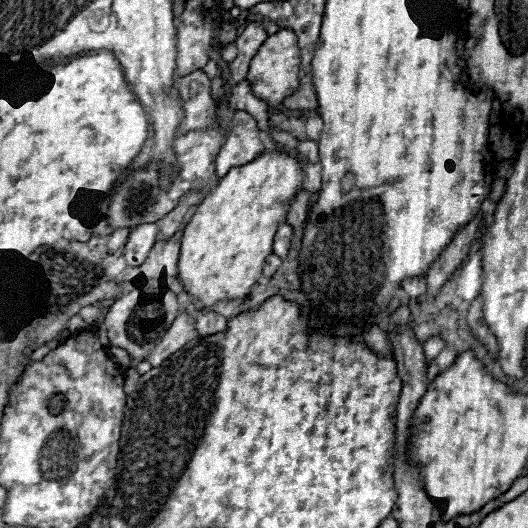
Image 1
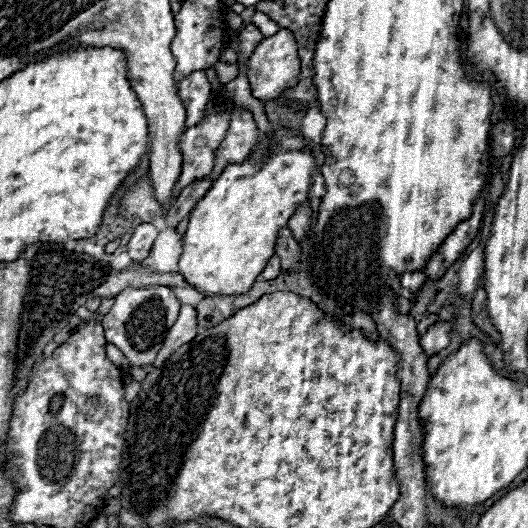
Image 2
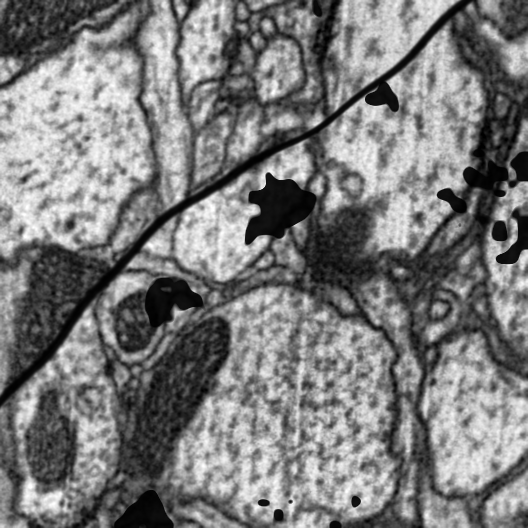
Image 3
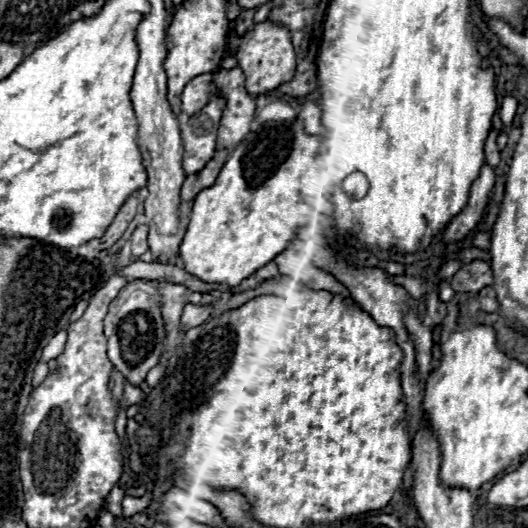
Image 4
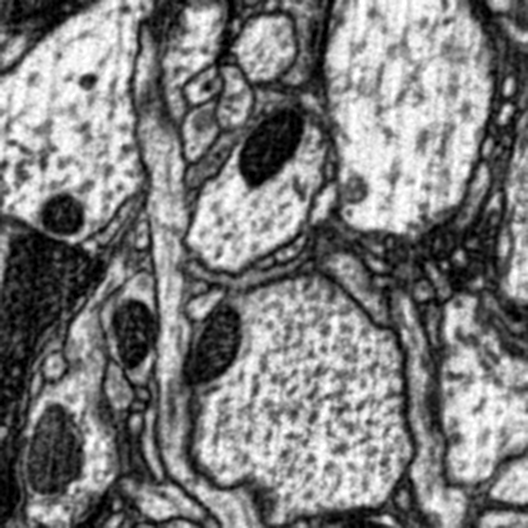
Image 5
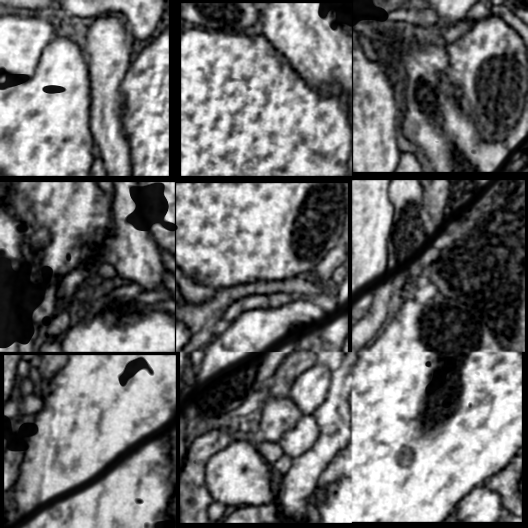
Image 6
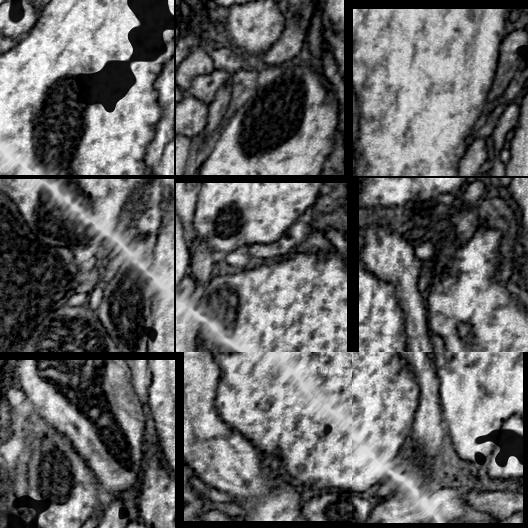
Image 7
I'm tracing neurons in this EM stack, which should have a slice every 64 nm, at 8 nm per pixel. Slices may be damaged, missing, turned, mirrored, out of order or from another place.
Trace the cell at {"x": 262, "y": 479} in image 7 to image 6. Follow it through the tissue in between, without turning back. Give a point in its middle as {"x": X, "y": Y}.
{"x": 297, "y": 19}

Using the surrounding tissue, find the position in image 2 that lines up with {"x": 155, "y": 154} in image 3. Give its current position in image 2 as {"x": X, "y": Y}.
{"x": 147, "y": 145}

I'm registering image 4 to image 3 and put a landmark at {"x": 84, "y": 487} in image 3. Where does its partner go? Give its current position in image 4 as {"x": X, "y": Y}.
{"x": 87, "y": 496}

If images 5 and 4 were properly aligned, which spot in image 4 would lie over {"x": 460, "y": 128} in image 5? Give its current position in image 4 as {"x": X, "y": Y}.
{"x": 461, "y": 124}

